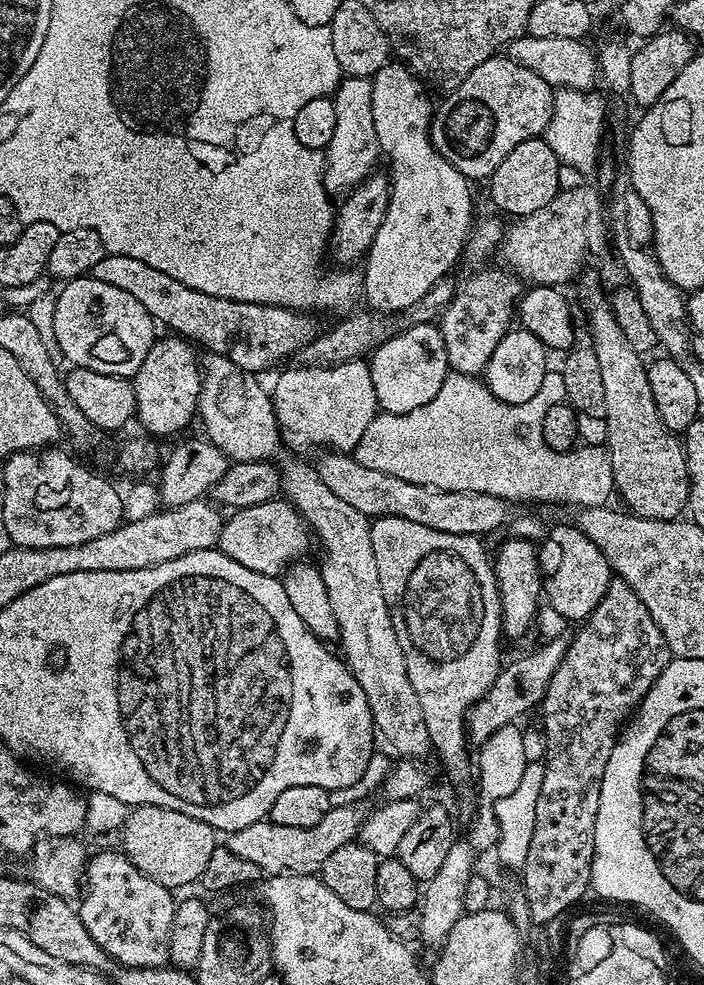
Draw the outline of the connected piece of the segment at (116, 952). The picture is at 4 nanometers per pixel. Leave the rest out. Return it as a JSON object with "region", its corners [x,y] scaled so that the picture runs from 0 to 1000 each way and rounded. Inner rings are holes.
{"region":[[[175,864],[142,865],[126,872],[111,927],[128,951],[168,979],[224,983],[240,976],[239,954],[253,923],[244,910],[240,902],[197,885]]]}

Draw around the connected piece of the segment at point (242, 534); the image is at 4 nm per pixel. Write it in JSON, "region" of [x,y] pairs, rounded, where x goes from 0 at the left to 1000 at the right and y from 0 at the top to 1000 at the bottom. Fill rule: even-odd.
{"region":[[[382,510],[334,519],[328,528],[317,533],[313,546],[324,563],[352,579],[391,586],[399,584],[412,573],[430,570],[436,565],[432,563],[438,560],[438,548],[440,552],[440,537],[418,513],[411,510],[401,512],[396,516],[396,511]]]}

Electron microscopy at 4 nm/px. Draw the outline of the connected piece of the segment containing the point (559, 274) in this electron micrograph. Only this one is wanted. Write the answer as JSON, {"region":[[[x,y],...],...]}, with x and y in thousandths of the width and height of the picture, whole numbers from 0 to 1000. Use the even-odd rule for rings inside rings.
{"region":[[[845,190],[805,191],[791,195],[770,213],[759,213],[759,217],[720,228],[709,259],[716,259],[720,271],[740,285],[751,284],[751,289],[801,290],[805,284],[817,285],[825,275],[824,267],[841,252],[861,244],[861,207],[852,204],[854,196]]]}

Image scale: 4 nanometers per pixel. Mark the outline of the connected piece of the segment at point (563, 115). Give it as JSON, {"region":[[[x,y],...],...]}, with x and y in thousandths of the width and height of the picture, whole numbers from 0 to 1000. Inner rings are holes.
{"region":[[[797,89],[794,92],[788,94],[784,98],[784,119],[781,120],[778,126],[773,129],[773,133],[770,135],[770,141],[781,148],[781,152],[787,152],[787,156],[795,162],[797,168],[803,172],[814,171],[818,175],[835,175],[835,177],[845,176],[847,169],[852,164],[852,160],[855,157],[855,151],[852,151],[852,141],[857,140],[859,134],[861,138],[861,126],[858,130],[858,102],[855,98],[847,94],[847,91],[825,91],[822,89]]]}

